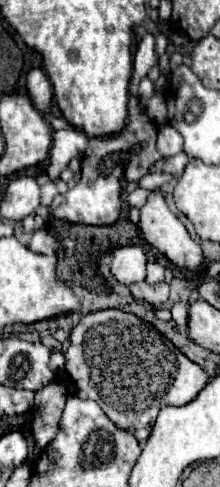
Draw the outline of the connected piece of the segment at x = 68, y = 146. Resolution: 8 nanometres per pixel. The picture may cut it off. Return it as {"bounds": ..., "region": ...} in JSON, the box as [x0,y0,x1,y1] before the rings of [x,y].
{"bounds":[46,127,86,183],"region":[[[74,127],[54,131],[52,135],[52,149],[50,149],[50,163],[46,167],[46,175],[52,183],[60,179],[60,173],[68,167],[72,157],[82,157],[86,151],[86,135],[76,131]]]}

